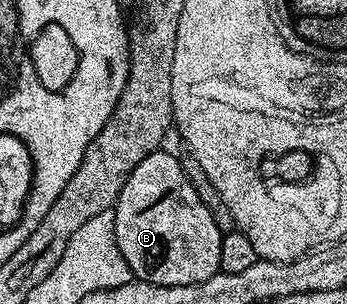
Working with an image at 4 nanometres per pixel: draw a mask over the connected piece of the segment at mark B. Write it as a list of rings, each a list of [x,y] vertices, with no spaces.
[[[161,148],[147,154],[138,168],[130,172],[126,184],[122,184],[122,192],[114,207],[114,232],[118,248],[122,256],[126,256],[126,264],[130,264],[133,279],[155,286],[202,284],[210,280],[210,276],[220,273],[224,235],[218,224],[214,224],[210,208],[206,208],[198,192],[194,192],[179,157],[175,153],[167,154],[166,151],[167,149]]]

